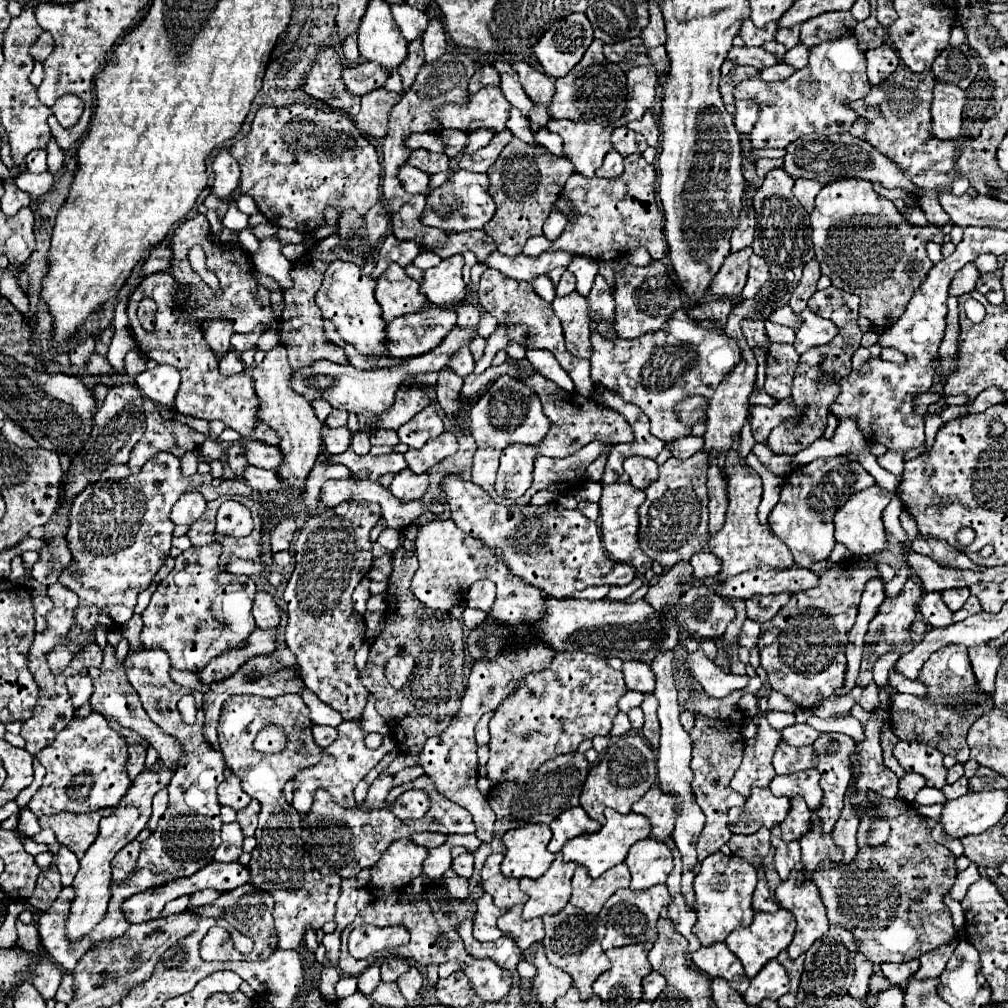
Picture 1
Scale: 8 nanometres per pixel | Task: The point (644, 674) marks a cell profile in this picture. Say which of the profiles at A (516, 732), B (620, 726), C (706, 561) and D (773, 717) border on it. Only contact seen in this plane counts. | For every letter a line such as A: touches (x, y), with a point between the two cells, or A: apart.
A: touches (623, 680)
B: apart
C: apart
D: apart

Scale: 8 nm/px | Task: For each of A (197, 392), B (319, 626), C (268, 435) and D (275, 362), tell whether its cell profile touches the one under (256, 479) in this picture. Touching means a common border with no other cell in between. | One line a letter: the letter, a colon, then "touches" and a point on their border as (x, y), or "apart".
A: apart
B: apart
C: apart
D: touches (282, 479)

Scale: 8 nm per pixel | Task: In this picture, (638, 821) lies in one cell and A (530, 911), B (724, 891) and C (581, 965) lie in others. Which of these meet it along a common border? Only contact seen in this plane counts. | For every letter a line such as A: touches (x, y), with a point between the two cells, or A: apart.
A: touches (567, 860)
B: apart
C: apart

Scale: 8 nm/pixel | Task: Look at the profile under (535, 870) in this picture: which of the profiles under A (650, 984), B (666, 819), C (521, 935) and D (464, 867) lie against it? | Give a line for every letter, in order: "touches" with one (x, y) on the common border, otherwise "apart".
A: apart
B: apart
C: apart
D: apart

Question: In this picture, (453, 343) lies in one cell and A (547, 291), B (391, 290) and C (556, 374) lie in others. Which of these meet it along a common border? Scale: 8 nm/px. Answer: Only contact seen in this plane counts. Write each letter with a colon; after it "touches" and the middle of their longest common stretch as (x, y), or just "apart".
A: apart
B: apart
C: apart

